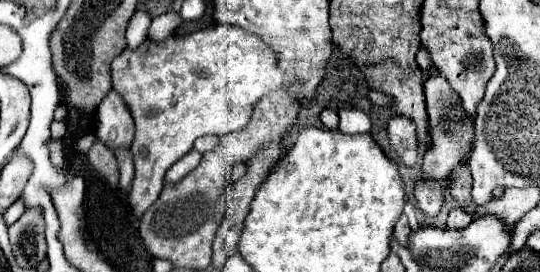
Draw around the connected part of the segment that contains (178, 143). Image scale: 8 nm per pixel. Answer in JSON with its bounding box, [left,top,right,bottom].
[110,25,292,219]

